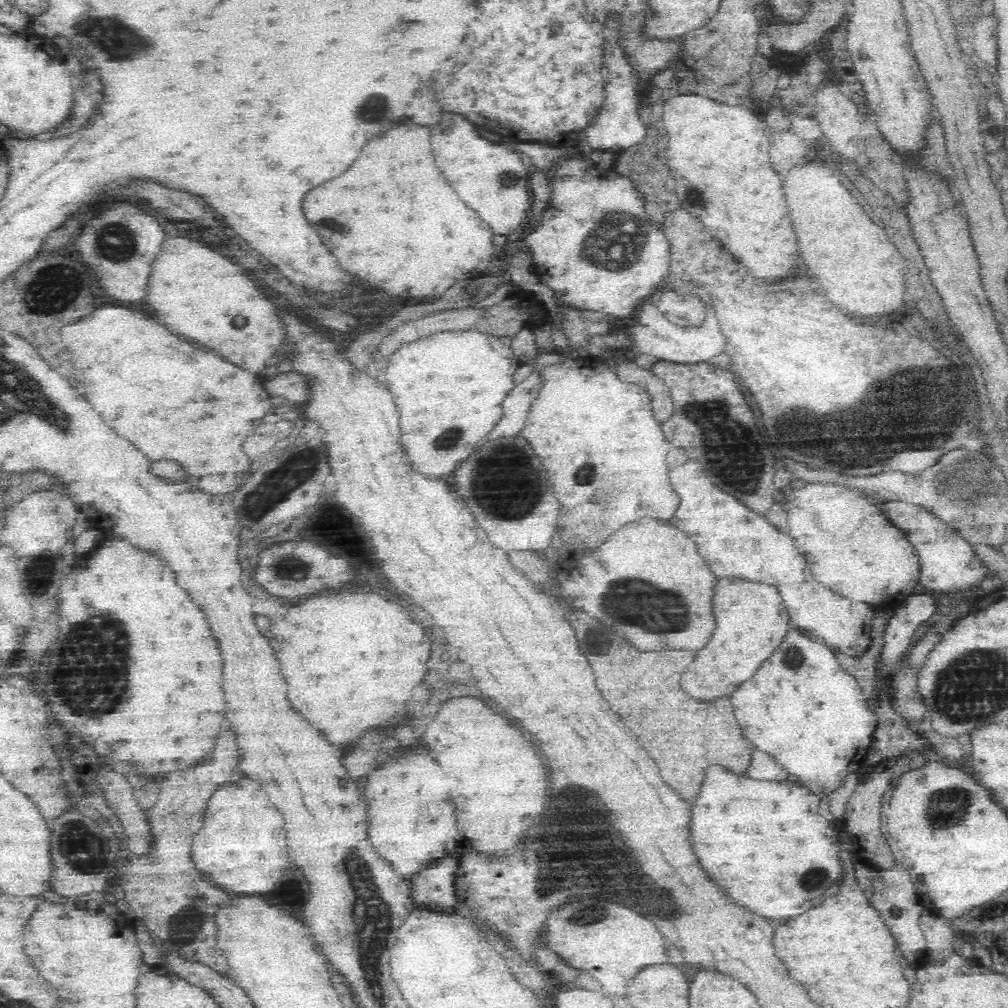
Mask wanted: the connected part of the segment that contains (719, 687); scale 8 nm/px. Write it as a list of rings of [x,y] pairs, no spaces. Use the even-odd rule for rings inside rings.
[[[740,578],[718,580],[716,602],[712,604],[712,612],[714,612],[716,628],[714,628],[708,644],[696,654],[694,662],[686,668],[686,672],[682,674],[682,680],[680,680],[684,692],[696,700],[714,700],[720,696],[730,696],[740,682],[750,680],[750,676],[756,672],[758,664],[762,660],[766,660],[766,656],[770,656],[770,652],[774,652],[774,648],[778,648],[782,636],[790,628],[788,626],[788,612],[786,612],[786,608],[782,608],[782,600],[780,600],[778,590],[774,586],[754,584],[754,582],[740,580]]]

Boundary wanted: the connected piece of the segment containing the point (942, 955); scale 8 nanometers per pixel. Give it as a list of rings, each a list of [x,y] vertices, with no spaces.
[[[924,906],[920,913],[919,927],[927,942],[929,962],[942,962],[954,952],[953,942],[956,938],[950,919]]]

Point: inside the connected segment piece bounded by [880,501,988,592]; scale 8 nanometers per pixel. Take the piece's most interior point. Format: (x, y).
(948, 561)

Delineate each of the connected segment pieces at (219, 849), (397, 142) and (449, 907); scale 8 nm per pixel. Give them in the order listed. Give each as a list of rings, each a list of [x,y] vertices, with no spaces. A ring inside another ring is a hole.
[[[250,778],[224,784],[210,798],[205,814],[204,828],[191,844],[196,870],[206,872],[214,884],[232,892],[260,894],[274,890],[282,870],[288,866],[286,828],[282,812],[272,806],[260,784]]]
[[[410,120],[368,140],[344,174],[316,186],[304,196],[302,208],[310,226],[320,232],[322,242],[332,250],[344,270],[394,296],[406,296],[414,286],[414,296],[408,302],[426,302],[426,296],[442,296],[454,282],[470,278],[480,262],[486,260],[488,270],[492,252],[499,254],[498,248],[492,248],[490,226],[466,208],[438,170],[430,150],[430,128]]]
[[[452,856],[436,860],[432,868],[426,868],[410,878],[410,892],[414,902],[421,907],[438,912],[452,912],[456,906],[455,878],[458,862]]]

